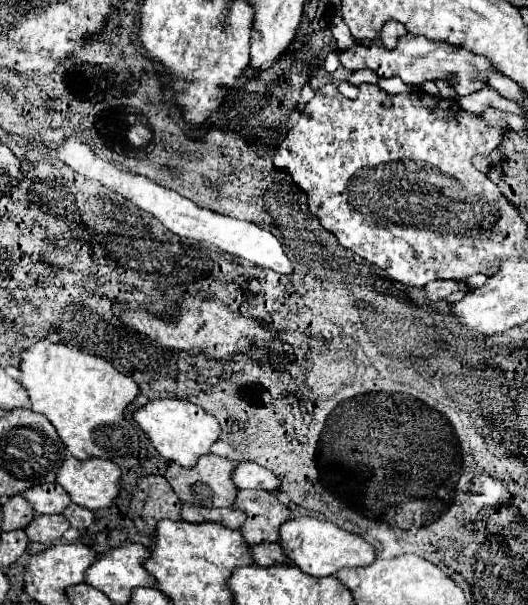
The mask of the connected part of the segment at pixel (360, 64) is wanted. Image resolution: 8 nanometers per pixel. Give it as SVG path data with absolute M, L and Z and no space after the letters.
M412 34L404 36L404 40L400 40L398 46L392 50L382 46L380 40L374 40L368 46L357 44L339 51L338 57L346 69L352 71L370 69L378 72L378 76L382 76L382 78L400 76L404 84L424 84L426 80L436 82L436 80L448 80L450 76L456 76L456 80L452 82L452 88L456 90L458 96L466 96L466 94L482 90L486 86L486 82L480 78L480 74L494 70L494 64L486 56L468 52L462 46L454 46L454 44L446 44L446 42L432 42L422 36L412 36Z

